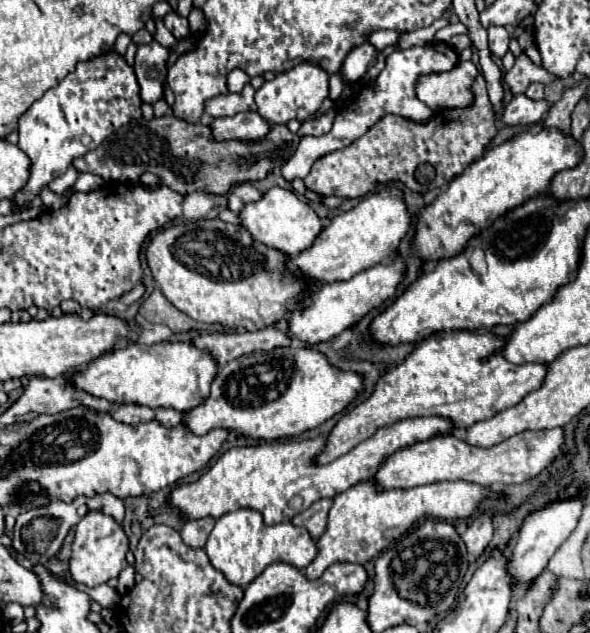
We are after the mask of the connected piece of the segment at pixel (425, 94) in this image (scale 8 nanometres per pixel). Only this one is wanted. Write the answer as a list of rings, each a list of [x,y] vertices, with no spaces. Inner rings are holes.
[[[459,61],[447,73],[419,77],[417,97],[435,111],[465,109],[473,103],[471,85],[477,77],[477,67],[471,61]]]

